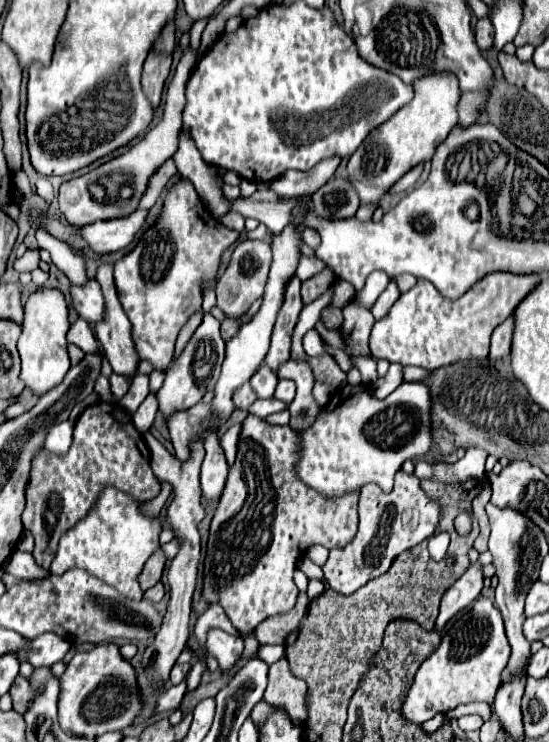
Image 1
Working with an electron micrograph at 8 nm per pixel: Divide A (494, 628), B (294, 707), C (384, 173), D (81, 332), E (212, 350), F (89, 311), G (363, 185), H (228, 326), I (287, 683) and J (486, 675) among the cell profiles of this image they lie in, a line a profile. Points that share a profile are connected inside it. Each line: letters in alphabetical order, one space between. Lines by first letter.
A J
B I
C G
D
E
F
H

